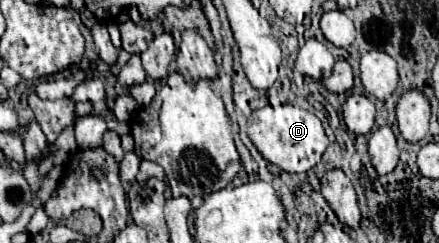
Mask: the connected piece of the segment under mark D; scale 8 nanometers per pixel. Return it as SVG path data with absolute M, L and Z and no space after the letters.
M266 105L262 109L252 111L248 119L248 137L266 161L278 165L288 173L310 171L321 162L322 155L328 147L328 137L320 119L314 113L304 111L296 105L280 105L276 109L272 105Z

